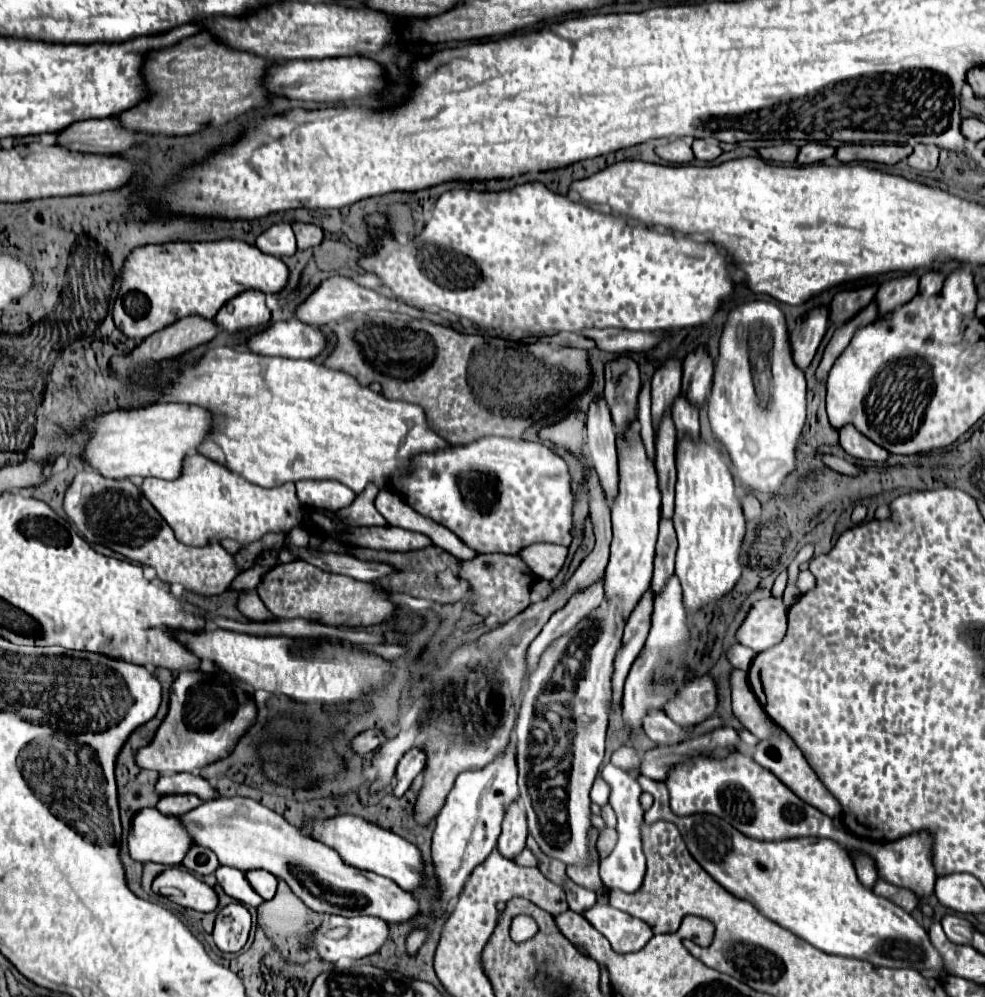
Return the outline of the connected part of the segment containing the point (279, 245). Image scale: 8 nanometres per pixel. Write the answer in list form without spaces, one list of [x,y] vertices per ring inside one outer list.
[[[277,223],[273,227],[269,227],[267,231],[263,231],[255,245],[267,253],[267,255],[275,255],[275,257],[285,257],[285,255],[293,255],[297,251],[295,247],[295,235],[291,231],[289,223]]]

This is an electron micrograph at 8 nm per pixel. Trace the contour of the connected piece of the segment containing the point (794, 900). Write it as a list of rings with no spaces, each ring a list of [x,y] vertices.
[[[671,813],[669,821],[679,827],[683,841],[687,843],[687,849],[695,857],[695,861],[699,861],[701,867],[721,887],[725,887],[729,893],[737,895],[739,899],[753,903],[771,921],[783,925],[785,929],[799,935],[813,947],[831,955],[863,959],[875,967],[893,967],[893,969],[907,967],[915,971],[935,969],[941,975],[947,975],[943,957],[933,947],[925,929],[907,911],[903,911],[889,899],[875,895],[871,889],[863,887],[863,883],[857,879],[851,857],[847,855],[847,849],[841,843],[833,839],[817,839],[817,837],[815,839],[801,837],[801,839],[787,839],[787,841],[759,841],[739,833],[723,819],[707,813],[695,813],[687,817],[679,817]]]

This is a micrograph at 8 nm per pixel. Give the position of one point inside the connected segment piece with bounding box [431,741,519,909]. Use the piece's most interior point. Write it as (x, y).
(469, 824)

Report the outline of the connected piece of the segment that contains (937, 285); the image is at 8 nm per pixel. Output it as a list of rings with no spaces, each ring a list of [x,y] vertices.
[[[927,271],[925,275],[921,275],[919,279],[919,295],[923,293],[929,293],[929,295],[937,295],[941,291],[941,285],[943,285],[943,275],[937,273],[937,271]]]

